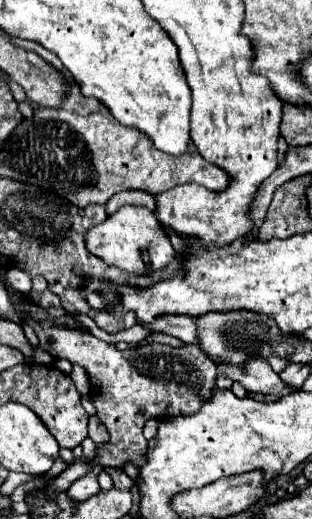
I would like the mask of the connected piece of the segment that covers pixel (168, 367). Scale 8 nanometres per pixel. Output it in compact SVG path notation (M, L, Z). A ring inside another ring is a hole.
M27 319L40 340L40 348L46 350L52 358L66 358L74 364L80 364L90 378L90 398L98 410L98 418L108 428L110 444L98 448L96 458L86 462L80 458L66 472L62 472L54 482L42 488L46 494L56 494L66 490L74 480L82 478L96 464L122 468L126 460L132 460L136 466L144 464L144 452L148 448L148 440L142 436L142 428L150 418L162 416L190 416L200 410L200 406L210 400L216 380L214 362L198 348L198 346L182 346L172 348L166 344L148 344L134 346L124 352L118 352L114 344L94 338L92 334L82 334L66 328L48 328L44 330L40 324Z

